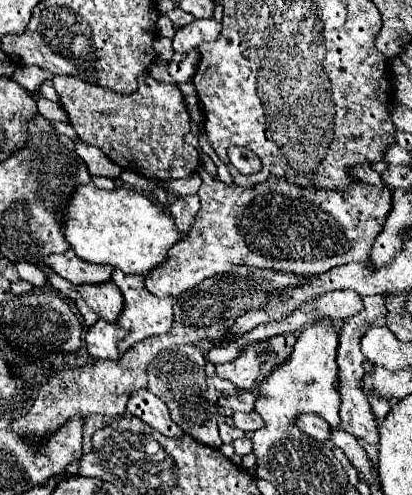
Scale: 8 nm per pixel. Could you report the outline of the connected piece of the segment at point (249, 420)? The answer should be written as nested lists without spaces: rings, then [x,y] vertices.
[[[234,412],[234,424],[244,430],[246,434],[254,432],[254,430],[260,430],[264,426],[262,418],[258,412],[250,412],[250,414],[244,414],[244,412]]]

